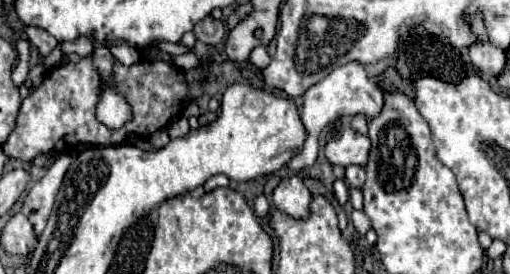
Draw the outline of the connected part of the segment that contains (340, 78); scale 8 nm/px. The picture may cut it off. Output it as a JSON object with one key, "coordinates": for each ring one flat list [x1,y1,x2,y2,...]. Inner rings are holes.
{"coordinates":[[347,62,345,66,335,68,325,80,321,80,319,84,311,86,305,94,303,94,303,104,299,110,301,122,305,126,305,142,299,154,295,154,289,162,287,168,291,172,301,172,303,168,309,168,315,160,317,160,317,150,319,150,319,134,323,132,325,126,329,126,335,120,341,120,343,116,353,116,353,114,365,114,369,118,377,116,383,108,383,96,381,90,375,86,373,78,367,76,367,70,363,64,359,62]]}

